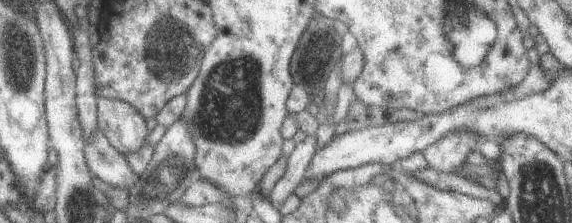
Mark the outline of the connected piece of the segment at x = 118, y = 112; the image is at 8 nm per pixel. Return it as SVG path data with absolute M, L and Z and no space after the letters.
M96 98L96 126L104 134L104 137L108 140L108 143L122 155L128 155L128 153L137 152L140 147L143 146L145 138L149 133L150 129L146 127L146 120L130 103L126 101L113 100L113 99L104 99Z

